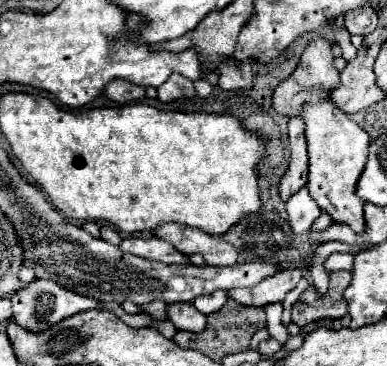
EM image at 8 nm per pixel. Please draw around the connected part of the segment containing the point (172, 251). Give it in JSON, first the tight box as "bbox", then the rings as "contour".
{"bbox":[119,237,189,265],"contour":[[[127,237],[123,239],[123,243],[119,245],[123,251],[133,253],[137,257],[145,257],[145,259],[153,259],[159,263],[181,263],[181,265],[189,265],[189,259],[179,253],[175,247],[171,247],[167,241],[161,241],[157,237],[151,239],[139,239],[139,237]]]}

